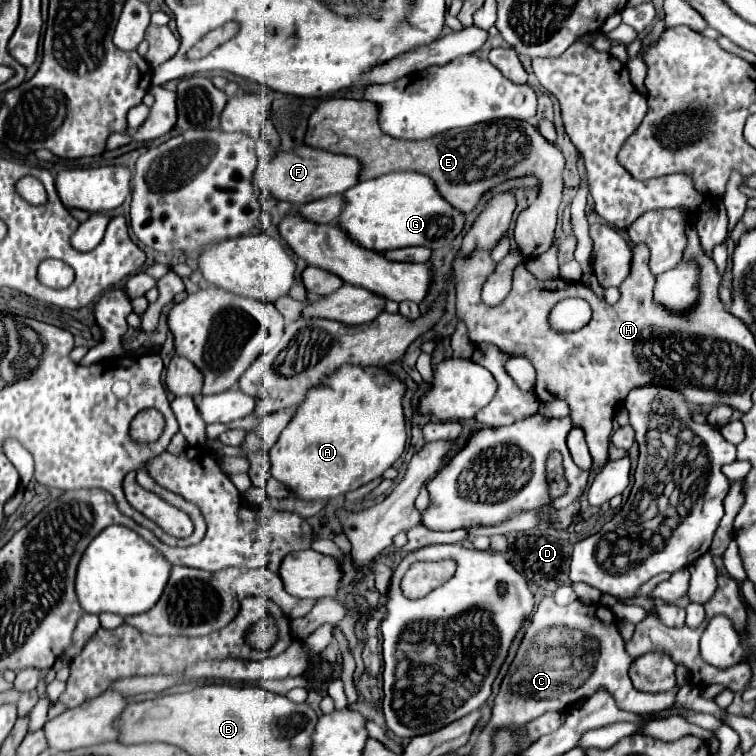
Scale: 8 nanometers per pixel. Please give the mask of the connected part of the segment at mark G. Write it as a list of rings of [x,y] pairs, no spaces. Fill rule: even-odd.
[[[392,172],[388,176],[364,180],[348,188],[342,196],[344,212],[340,212],[336,224],[354,244],[374,252],[404,246],[448,246],[466,220],[464,214],[452,210],[452,206],[438,194],[434,182],[418,172]]]

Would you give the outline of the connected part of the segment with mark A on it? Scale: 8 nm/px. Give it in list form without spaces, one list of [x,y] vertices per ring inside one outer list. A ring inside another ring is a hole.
[[[344,366],[326,376],[322,384],[306,394],[302,404],[294,410],[292,420],[282,430],[278,442],[270,450],[272,476],[286,484],[296,496],[306,500],[336,498],[374,478],[380,478],[404,452],[406,446],[406,422],[402,400],[406,394],[406,384],[388,374],[384,368],[362,368]]]

